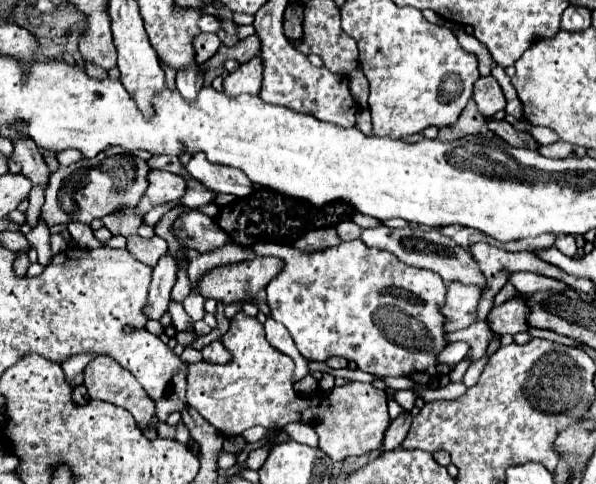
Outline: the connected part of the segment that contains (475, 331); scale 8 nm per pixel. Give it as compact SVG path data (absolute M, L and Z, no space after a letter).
M475 322L473 326L469 326L469 328L461 330L461 332L451 332L449 334L449 342L465 340L465 342L470 343L469 355L472 362L475 362L485 355L493 336L494 333L489 330L489 324L487 322Z

